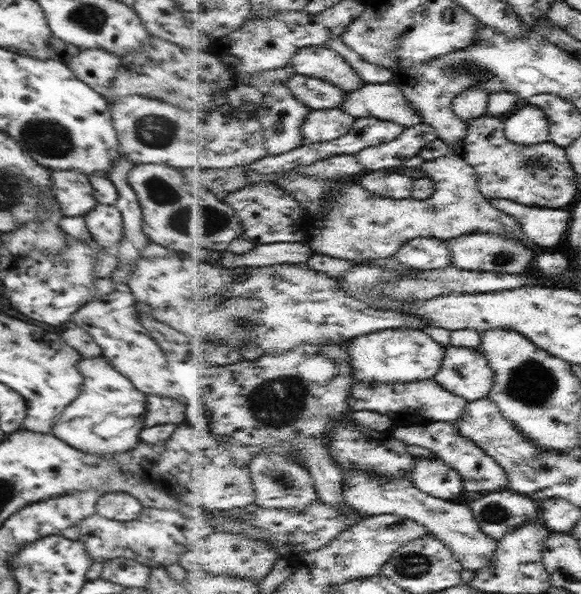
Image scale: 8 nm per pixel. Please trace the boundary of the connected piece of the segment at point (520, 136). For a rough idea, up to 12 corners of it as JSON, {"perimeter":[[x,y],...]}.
{"perimeter":[[526,102],[506,119],[506,134],[523,145],[550,139],[546,110]]}

